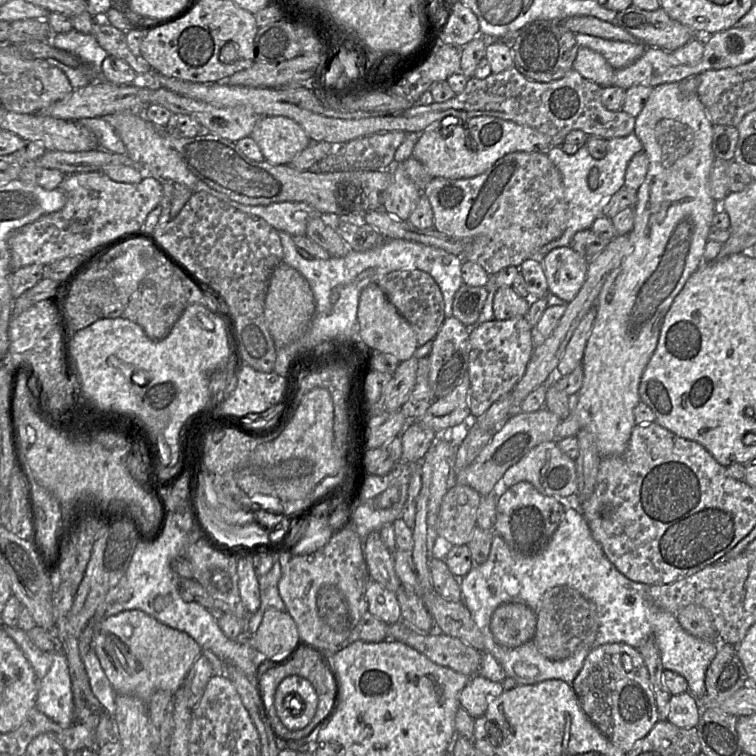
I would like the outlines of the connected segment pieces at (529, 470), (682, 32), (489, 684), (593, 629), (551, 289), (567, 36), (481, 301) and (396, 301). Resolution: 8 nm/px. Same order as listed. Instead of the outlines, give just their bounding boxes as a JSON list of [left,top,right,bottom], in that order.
[[502,440,578,499],[614,6,699,52],[459,675,504,717],[532,585,599,661],[539,246,589,302],[510,20,579,82],[453,283,487,326],[377,270,445,346]]

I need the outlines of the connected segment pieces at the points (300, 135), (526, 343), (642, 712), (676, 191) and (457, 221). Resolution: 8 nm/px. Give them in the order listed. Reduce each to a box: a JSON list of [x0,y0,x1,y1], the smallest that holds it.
[[250,116,310,165],[468,316,538,418],[572,643,659,754],[555,82,719,459],[422,152,569,275]]

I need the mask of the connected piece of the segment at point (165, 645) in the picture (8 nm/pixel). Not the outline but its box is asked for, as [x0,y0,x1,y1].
[92,610,202,703]

